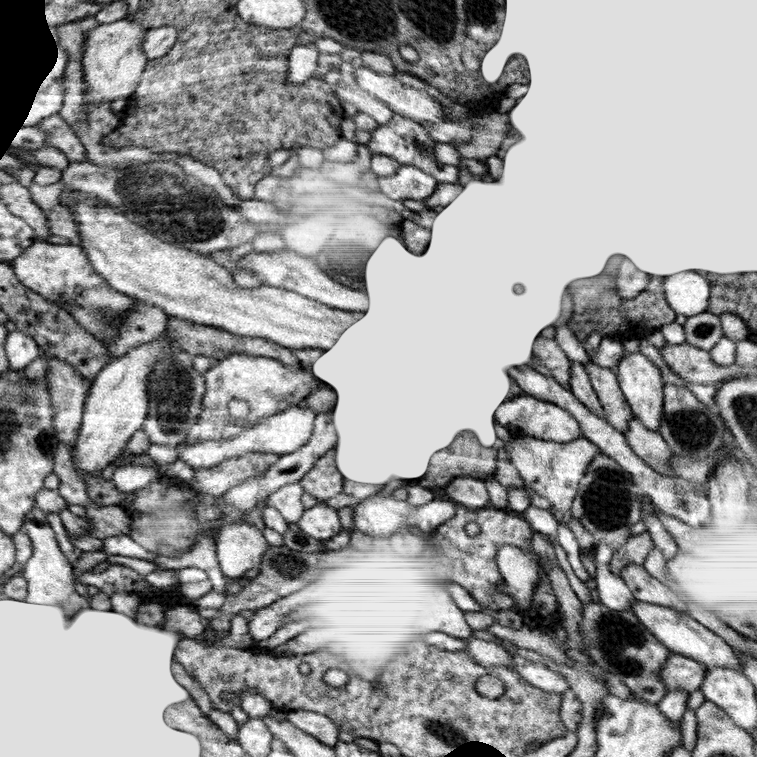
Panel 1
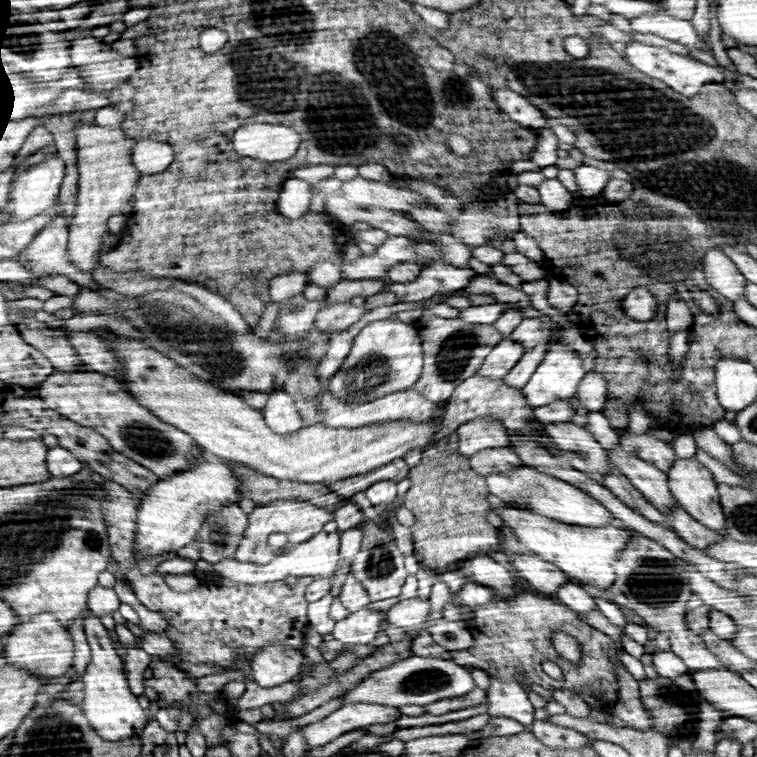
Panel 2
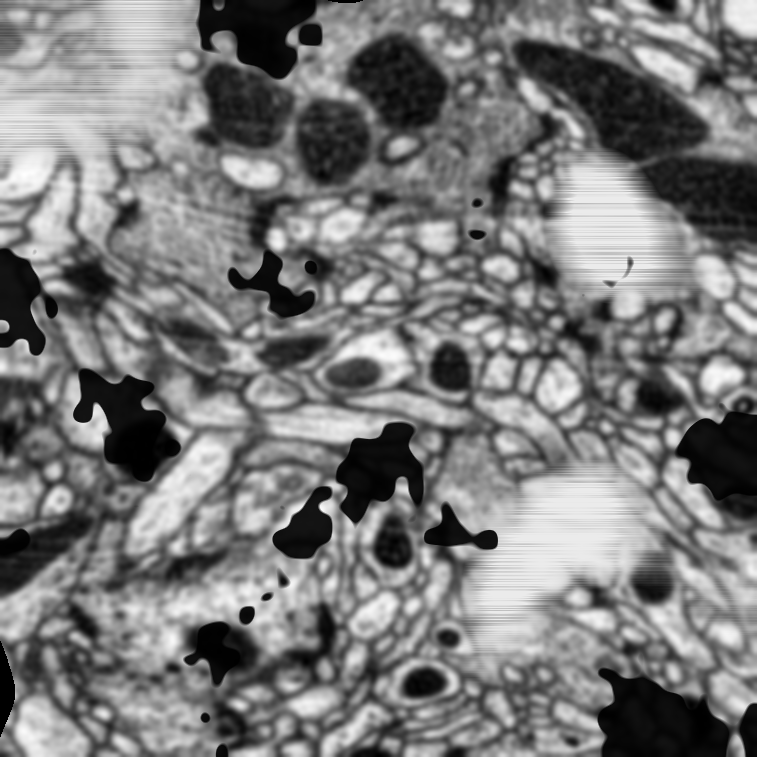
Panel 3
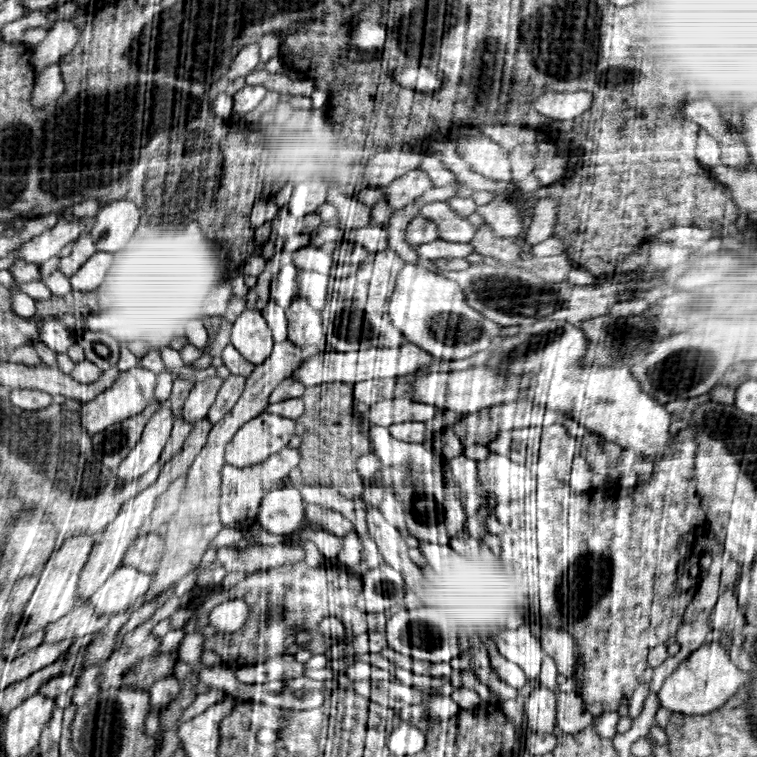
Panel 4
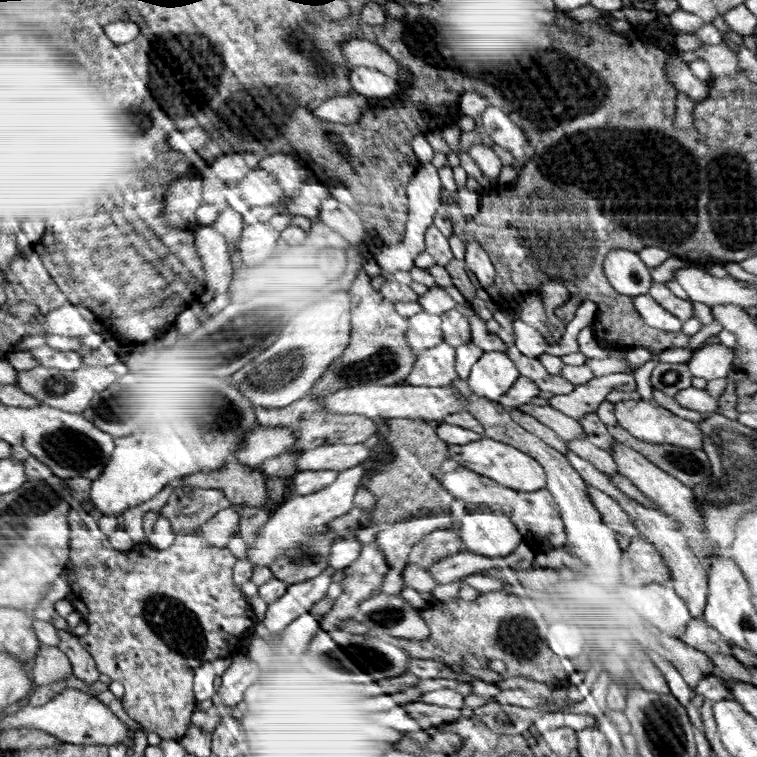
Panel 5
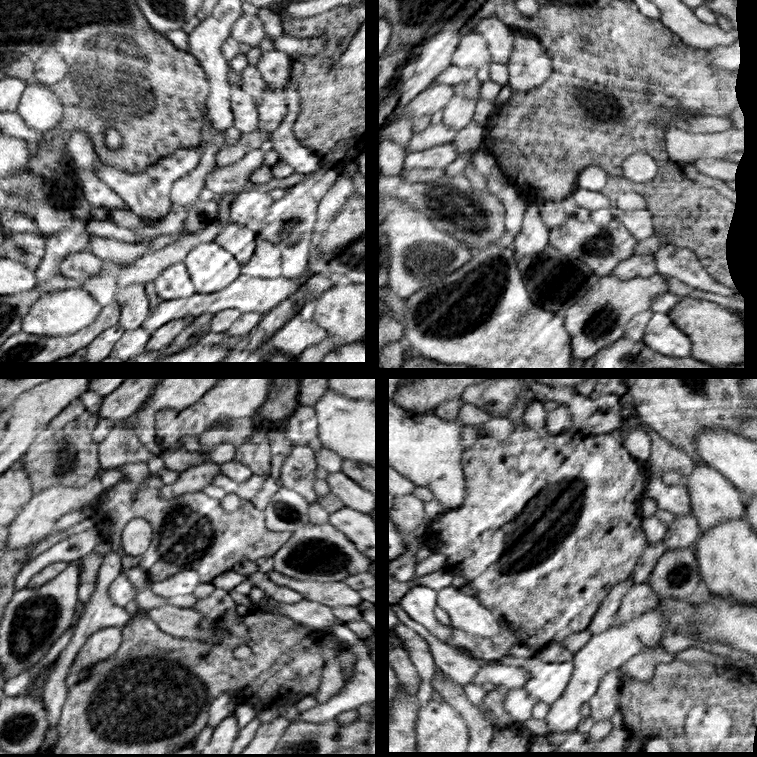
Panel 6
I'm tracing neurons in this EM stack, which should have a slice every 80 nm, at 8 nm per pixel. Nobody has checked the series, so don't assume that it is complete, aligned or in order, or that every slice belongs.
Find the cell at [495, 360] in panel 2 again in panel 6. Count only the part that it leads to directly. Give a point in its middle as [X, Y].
[265, 263]

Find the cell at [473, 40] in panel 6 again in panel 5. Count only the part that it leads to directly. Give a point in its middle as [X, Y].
[262, 188]

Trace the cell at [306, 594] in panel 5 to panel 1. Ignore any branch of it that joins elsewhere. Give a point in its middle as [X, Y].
[320, 521]

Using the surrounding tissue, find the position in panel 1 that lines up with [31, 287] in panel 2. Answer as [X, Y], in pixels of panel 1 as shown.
[24, 163]

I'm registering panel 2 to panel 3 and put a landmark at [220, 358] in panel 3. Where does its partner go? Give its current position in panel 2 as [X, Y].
[228, 367]

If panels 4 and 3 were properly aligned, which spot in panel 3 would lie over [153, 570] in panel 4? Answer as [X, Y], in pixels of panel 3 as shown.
[693, 624]

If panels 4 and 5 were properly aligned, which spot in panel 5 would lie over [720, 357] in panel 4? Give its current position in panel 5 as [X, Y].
[33, 439]

